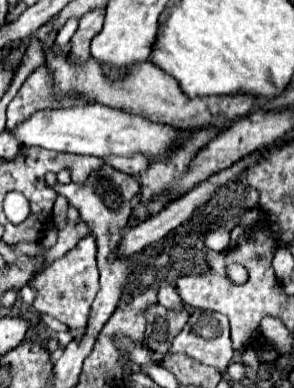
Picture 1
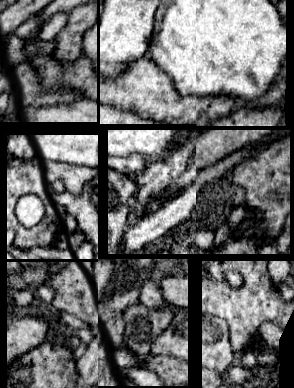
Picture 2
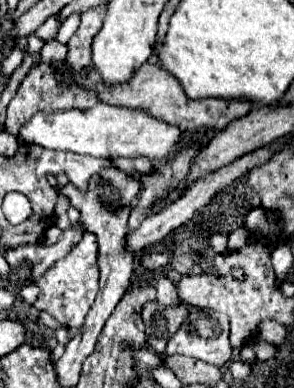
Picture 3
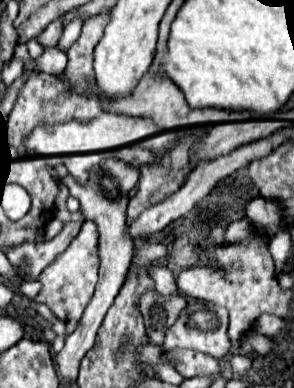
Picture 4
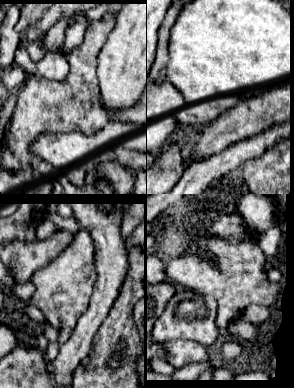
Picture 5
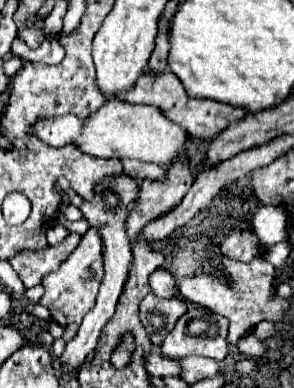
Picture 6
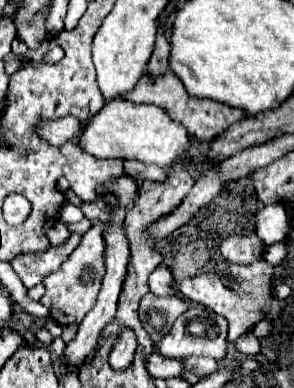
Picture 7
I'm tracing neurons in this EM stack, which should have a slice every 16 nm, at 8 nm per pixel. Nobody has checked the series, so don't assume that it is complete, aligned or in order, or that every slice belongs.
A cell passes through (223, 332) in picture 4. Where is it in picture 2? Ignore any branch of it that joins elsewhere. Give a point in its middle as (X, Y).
(206, 341)

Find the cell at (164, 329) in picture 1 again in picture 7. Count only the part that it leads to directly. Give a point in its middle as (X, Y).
(158, 315)

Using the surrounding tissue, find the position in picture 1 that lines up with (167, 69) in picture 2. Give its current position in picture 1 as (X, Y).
(174, 73)

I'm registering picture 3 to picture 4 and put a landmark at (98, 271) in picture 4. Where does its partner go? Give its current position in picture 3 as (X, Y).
(99, 281)

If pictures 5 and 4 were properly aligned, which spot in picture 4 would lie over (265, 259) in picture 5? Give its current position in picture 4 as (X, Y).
(275, 264)

